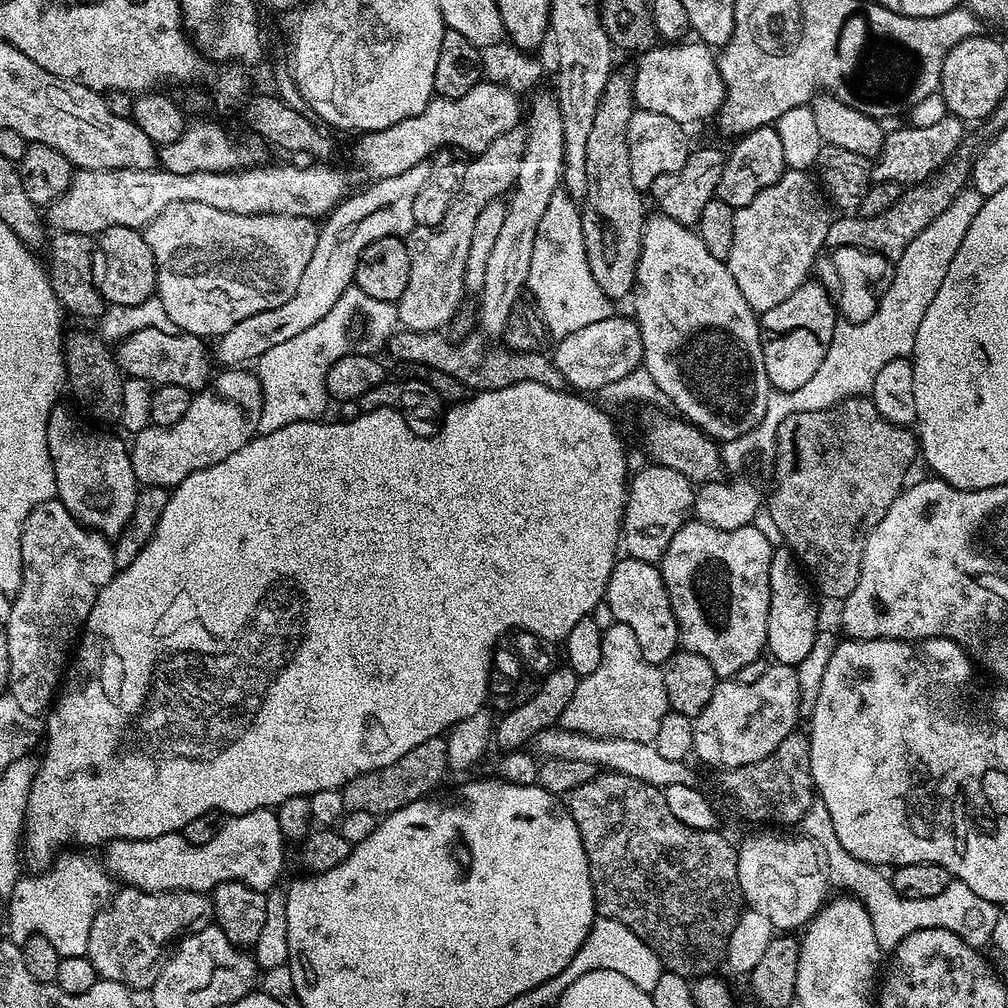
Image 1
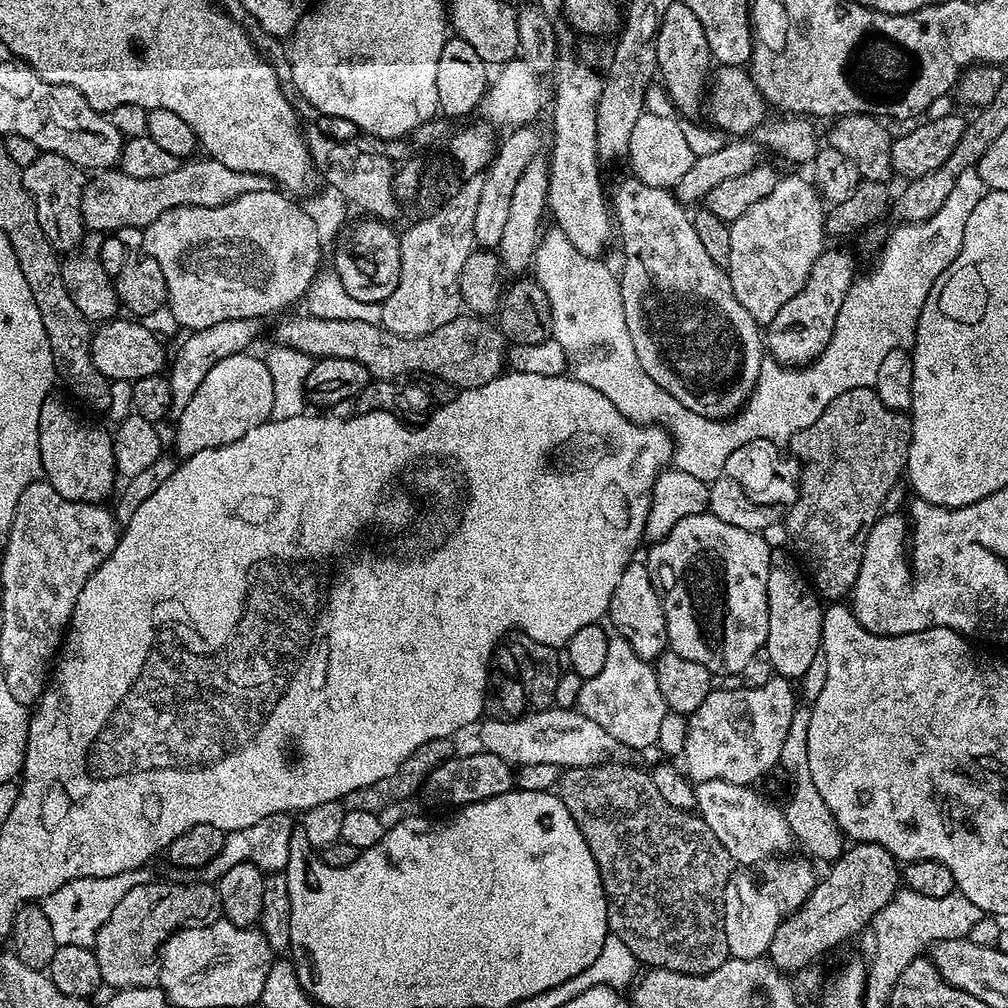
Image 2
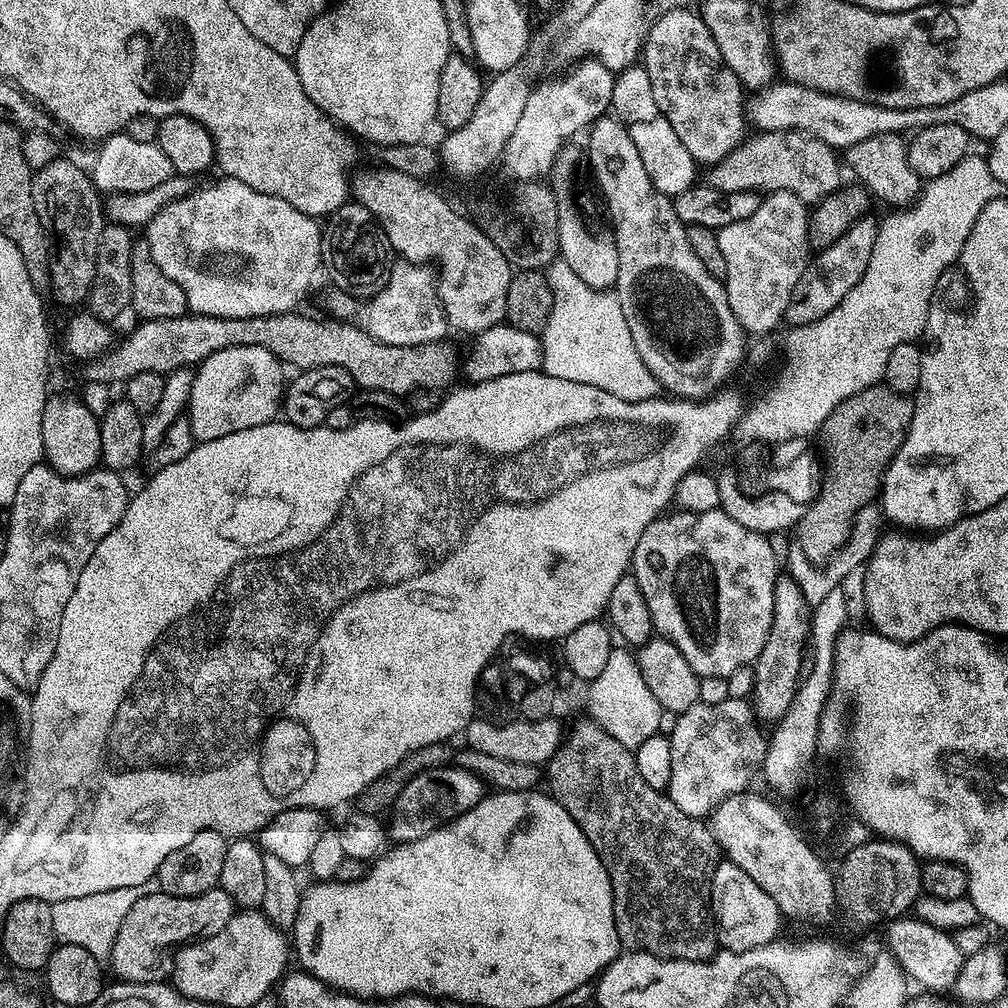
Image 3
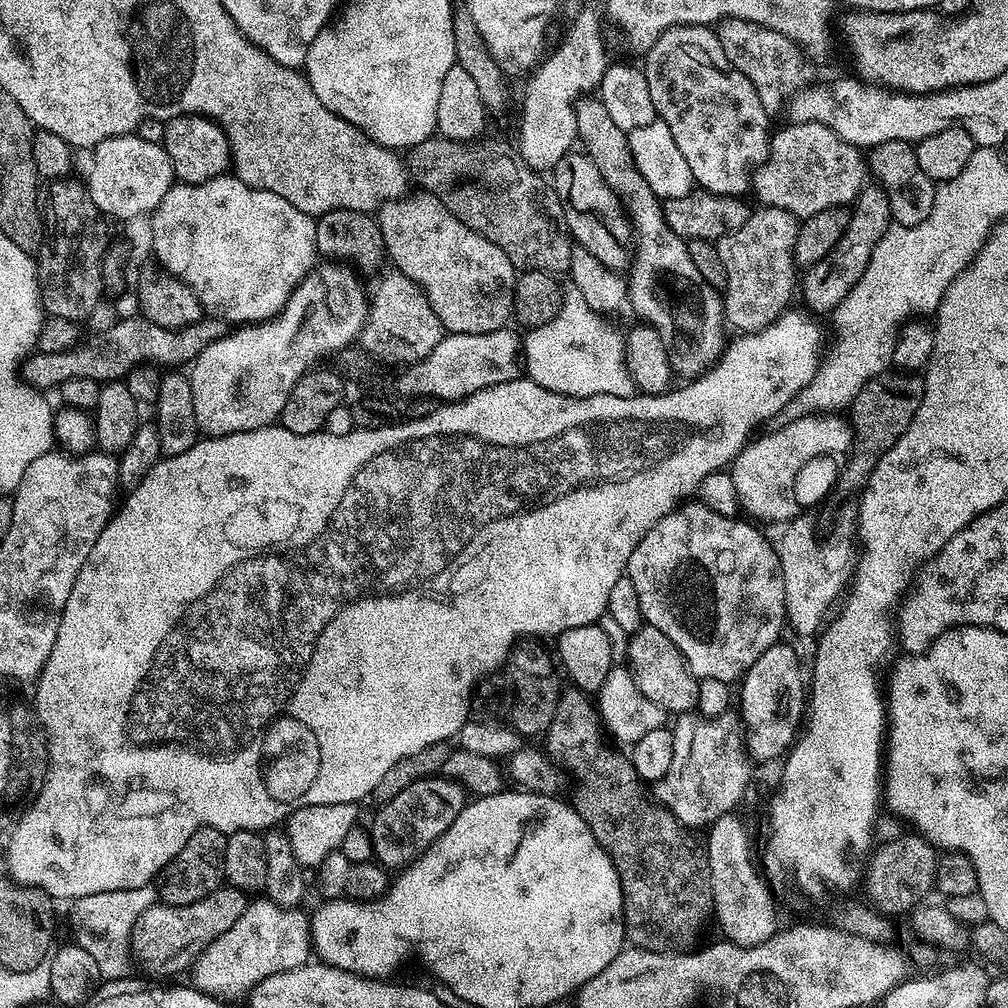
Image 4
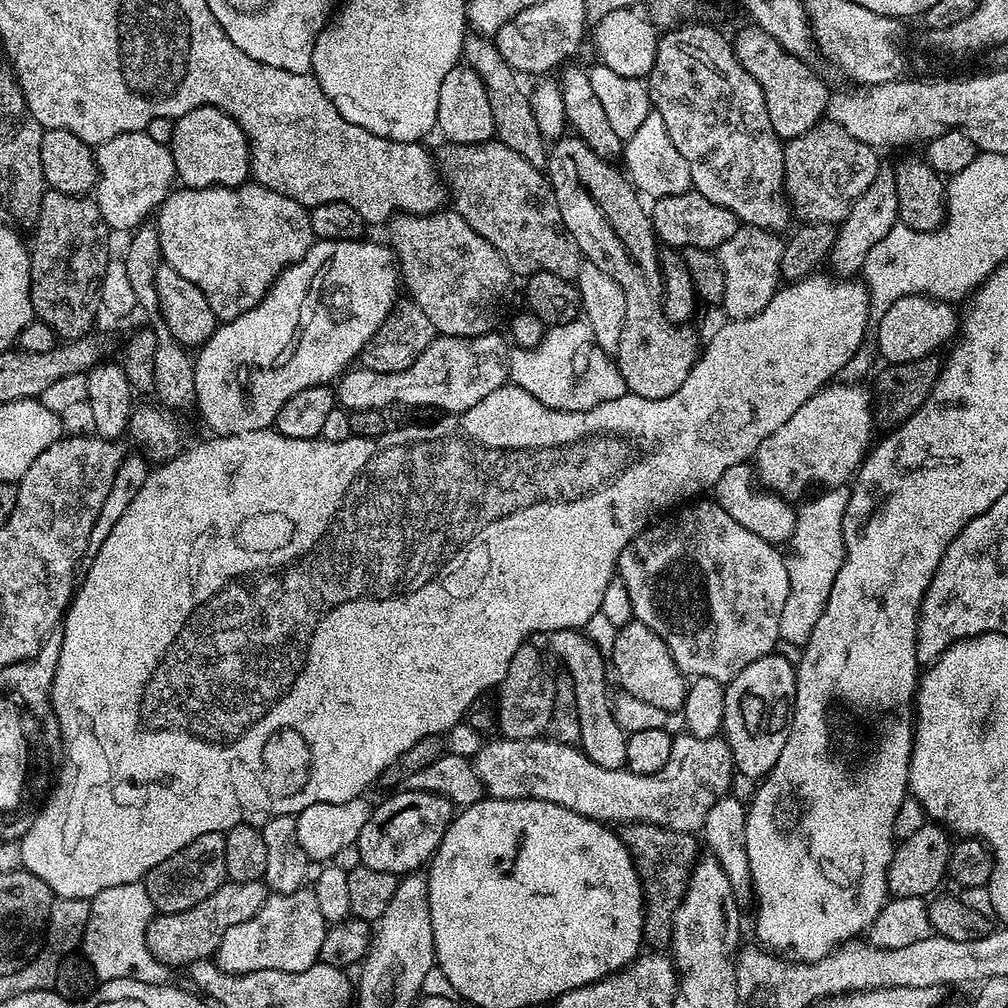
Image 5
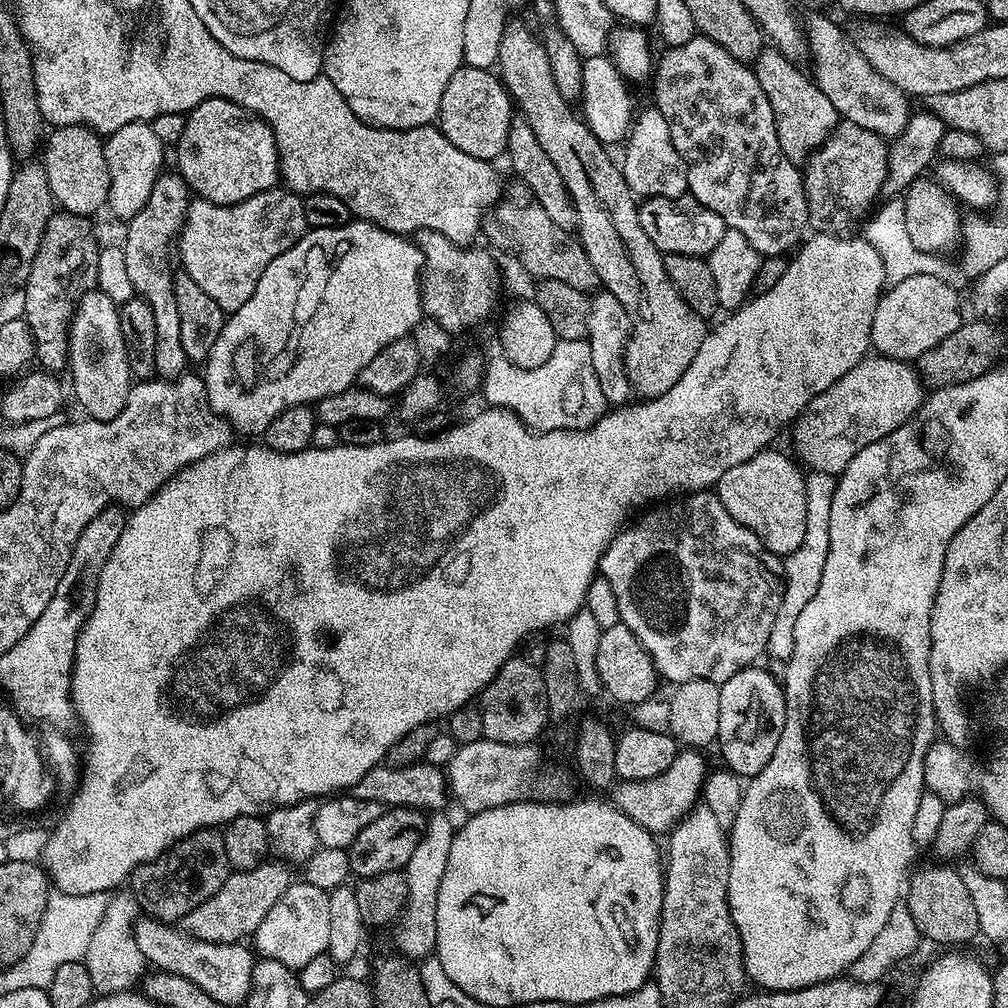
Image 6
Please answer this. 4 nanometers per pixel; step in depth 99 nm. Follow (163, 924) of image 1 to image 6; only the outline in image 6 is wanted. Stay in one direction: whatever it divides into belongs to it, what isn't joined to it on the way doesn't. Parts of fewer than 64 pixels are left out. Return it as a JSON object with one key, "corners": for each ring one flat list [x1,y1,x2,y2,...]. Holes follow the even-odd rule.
{"corners":[[272,863,259,864,249,872,229,871,220,889,210,894,202,906,194,906,194,910,184,916,183,931,194,938,215,944,235,944,247,941,247,936,248,939,255,937,258,926,262,926,262,918,270,914,274,902,278,902,278,898,282,898,282,894,286,894,294,882,293,869,287,863]]}

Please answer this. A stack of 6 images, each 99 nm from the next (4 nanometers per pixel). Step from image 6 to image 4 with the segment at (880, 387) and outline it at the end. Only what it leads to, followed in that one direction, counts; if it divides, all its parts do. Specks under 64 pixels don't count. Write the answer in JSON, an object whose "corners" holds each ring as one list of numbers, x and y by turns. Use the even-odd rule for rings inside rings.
{"corners":[[836,414,800,416,797,420,784,422,781,428,776,428,765,436,757,435,749,439,730,465,739,511,749,512,744,514,753,521,769,520,772,524,780,524,779,526,787,525,788,521,801,515,802,508,795,500,795,476,812,456,836,454,839,448,849,447,850,428,840,418]]}

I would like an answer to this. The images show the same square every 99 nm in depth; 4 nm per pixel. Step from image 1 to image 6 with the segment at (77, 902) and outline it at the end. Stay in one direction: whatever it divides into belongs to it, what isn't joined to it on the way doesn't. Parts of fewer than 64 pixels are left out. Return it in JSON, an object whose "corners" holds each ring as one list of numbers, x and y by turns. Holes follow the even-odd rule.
{"corners":[[120,890,109,899,106,914,90,938,83,963,90,970,93,993,109,996,115,992,127,992,141,983,146,972,146,961,136,941,136,921,141,919,142,909,131,891]]}

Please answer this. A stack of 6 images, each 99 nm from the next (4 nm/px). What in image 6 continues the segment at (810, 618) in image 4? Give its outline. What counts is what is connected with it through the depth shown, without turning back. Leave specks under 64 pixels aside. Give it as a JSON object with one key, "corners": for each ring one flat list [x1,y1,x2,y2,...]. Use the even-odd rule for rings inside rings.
{"corners":[[809,471,804,477,808,491,806,506,806,535,802,538,802,546,794,550,782,560,782,591,778,614,774,618,774,626,770,626,767,655,780,662,786,662,794,650,794,622,798,622,798,614,806,607,806,602,818,594,818,586,822,582,822,570,826,570,826,554,830,550,830,502,836,489,837,477,830,472]]}

